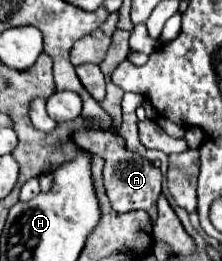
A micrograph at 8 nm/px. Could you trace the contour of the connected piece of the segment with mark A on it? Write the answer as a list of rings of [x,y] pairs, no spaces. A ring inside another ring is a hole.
[[[78,131],[74,135],[74,139],[82,149],[100,155],[106,161],[104,163],[104,189],[106,189],[106,195],[112,203],[112,209],[118,211],[118,213],[142,209],[150,215],[150,223],[154,223],[156,217],[158,217],[158,197],[162,193],[162,173],[160,173],[160,169],[156,169],[148,159],[142,159],[136,153],[130,153],[124,147],[122,137],[118,137],[114,133],[108,133],[108,131]]]

